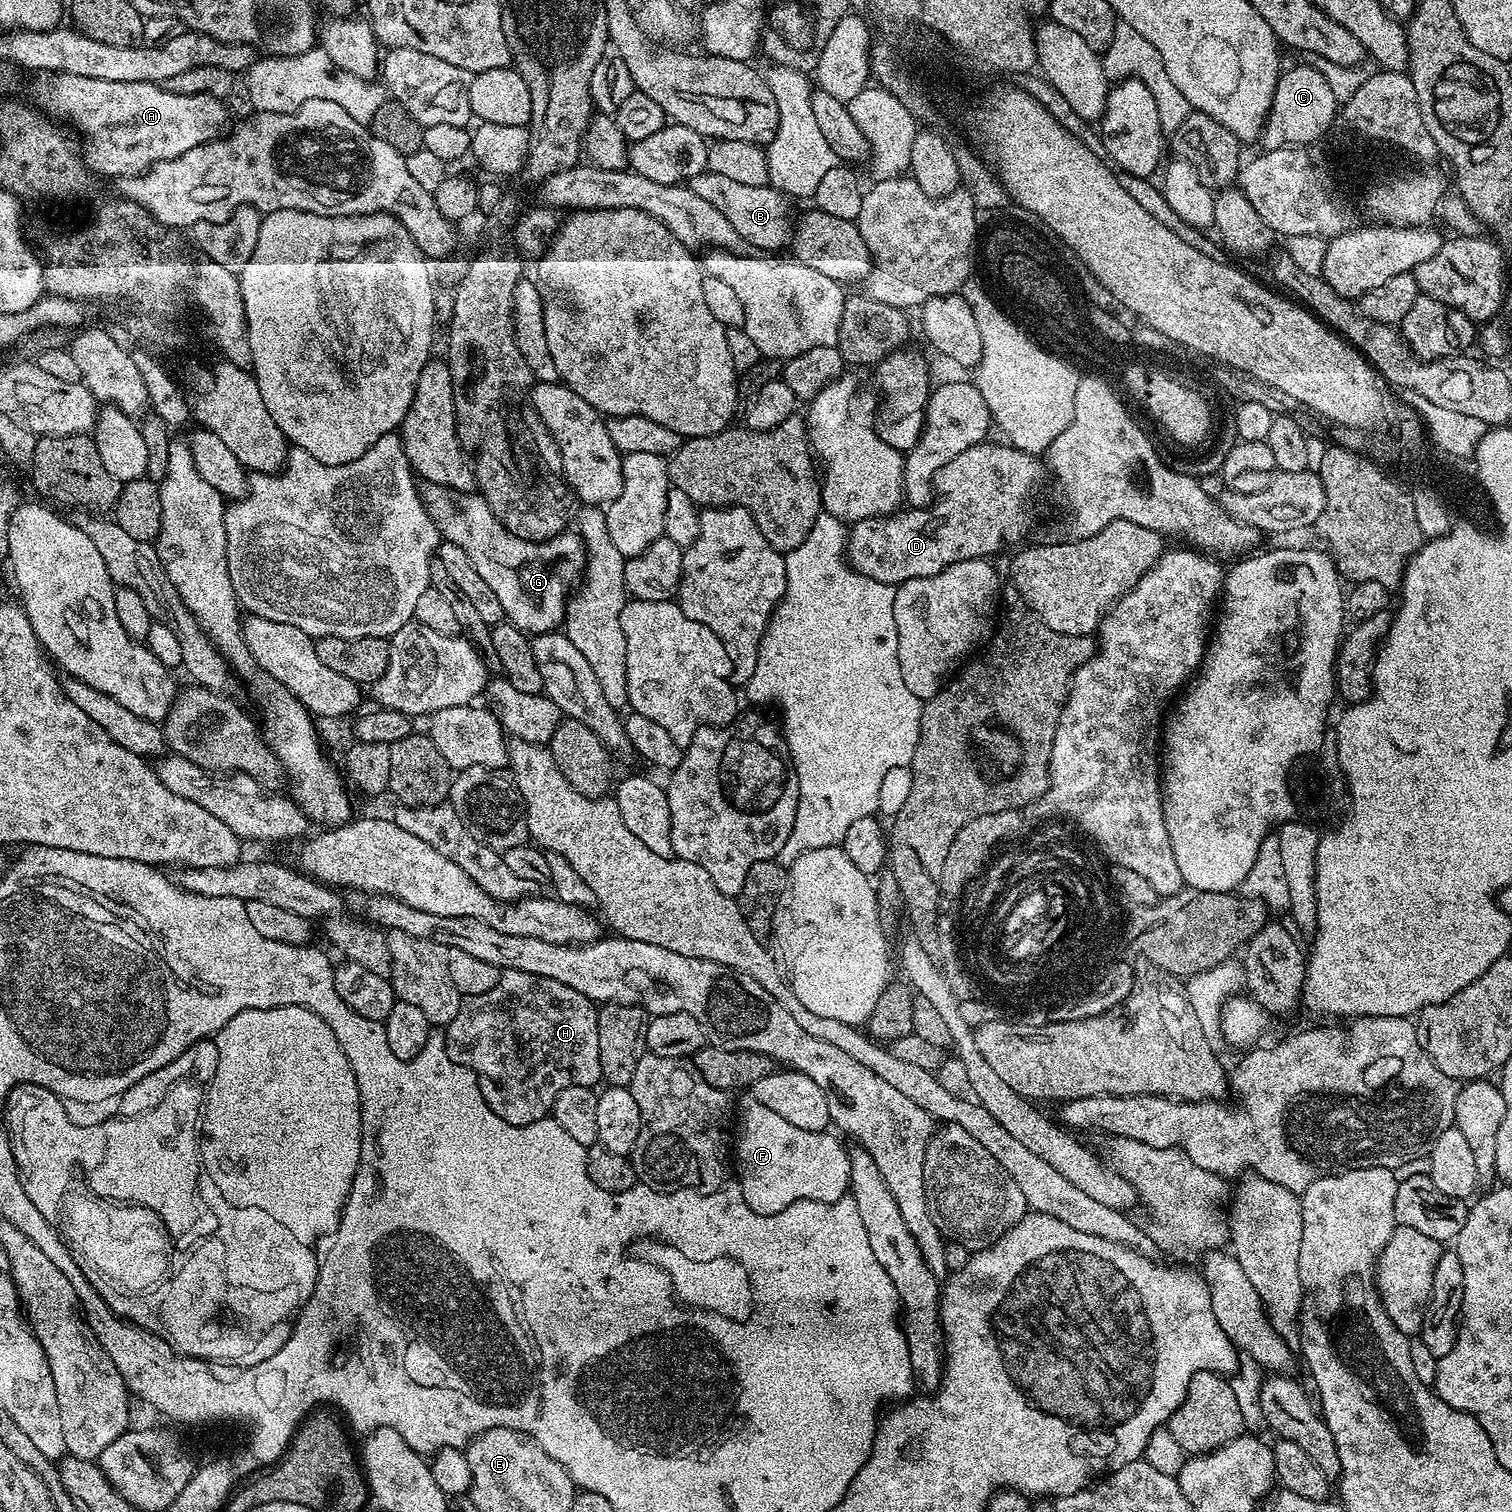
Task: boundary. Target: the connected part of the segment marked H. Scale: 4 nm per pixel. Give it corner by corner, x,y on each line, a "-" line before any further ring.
501,971
498,986
494,986
494,990
490,990
481,996
469,996
461,1003
458,1014
454,1014
454,1018
446,1025
446,1039
448,1041
448,1053
454,1062
458,1062
462,1066
466,1066
474,1071
480,1066
480,1062
484,1060
484,1056
494,1056
498,1054
504,1064
508,1064
508,1068
514,1072
512,1078
518,1078
520,1082
520,1102
510,1102
508,1110
502,1110
502,1114
506,1114
506,1120
509,1124
533,1124
539,1120
545,1119
551,1113
552,1107
558,1094
562,1090
566,1090
566,1086
586,1086
592,1088
596,1083
601,1083
601,1074
599,1068
599,1050
598,1050
598,1016
597,1005
591,1000
587,1000
582,994
578,994
578,990
570,990
570,986
562,986
562,982
554,982
554,978
542,978
538,974
526,974
525,972
509,972

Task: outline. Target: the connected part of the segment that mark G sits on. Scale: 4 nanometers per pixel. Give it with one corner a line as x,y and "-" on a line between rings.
429,483
420,488
420,496
424,505
428,507
430,518
436,524
441,537
447,543
458,546
464,551
466,558
470,558
474,570
478,570
478,575
490,585
490,590
498,594
498,602
502,602
504,615
514,627
521,628
529,634
539,634
557,631
565,623
570,596
568,587
577,583
578,577
586,567
583,541
575,531
564,531
543,542
536,538
516,537
485,507
481,499
466,498
466,502
457,504
453,496
446,494
444,489

